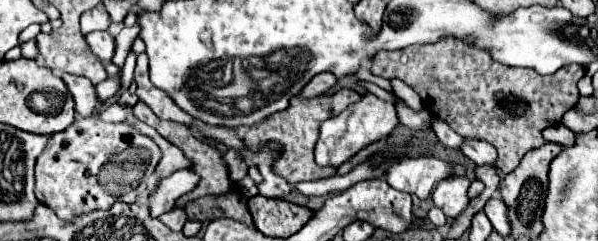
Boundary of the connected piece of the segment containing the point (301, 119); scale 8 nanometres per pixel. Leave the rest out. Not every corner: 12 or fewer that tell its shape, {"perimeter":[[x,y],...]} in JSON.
{"perimeter":[[354,89],[292,97],[244,135],[280,143],[272,169],[290,185],[336,175],[314,161],[318,127],[362,99]]}

